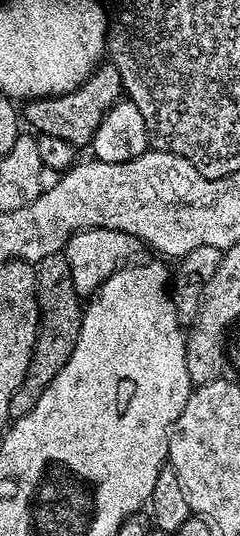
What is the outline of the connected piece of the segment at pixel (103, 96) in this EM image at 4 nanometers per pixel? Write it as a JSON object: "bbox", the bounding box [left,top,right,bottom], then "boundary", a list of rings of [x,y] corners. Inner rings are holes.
{"bbox":[24,63,123,147],"boundary":[[[102,63],[80,87],[59,97],[35,97],[25,102],[24,121],[35,129],[31,129],[35,134],[52,135],[75,147],[89,146],[104,115],[116,102],[123,100],[123,97],[120,71],[116,71],[112,64]]]}

